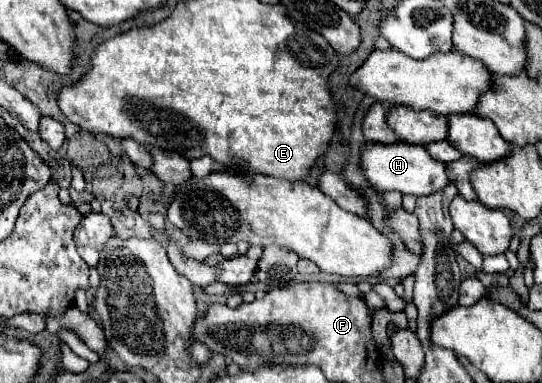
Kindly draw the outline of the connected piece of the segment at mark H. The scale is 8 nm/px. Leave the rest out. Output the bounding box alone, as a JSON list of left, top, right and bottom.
[361,143,451,197]

